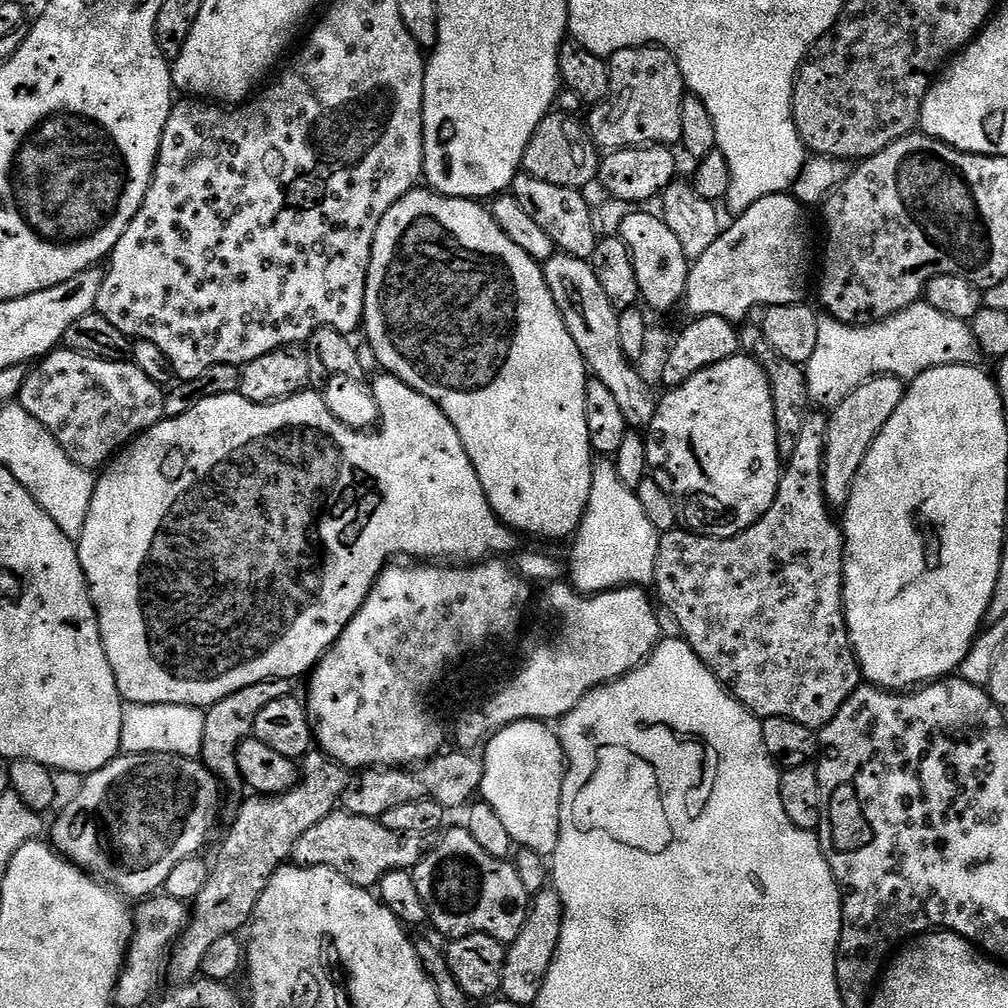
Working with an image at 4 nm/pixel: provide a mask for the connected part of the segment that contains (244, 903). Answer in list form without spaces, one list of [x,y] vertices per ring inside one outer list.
[[[313,750],[304,757],[302,771],[290,791],[283,792],[281,796],[249,795],[249,800],[237,810],[228,837],[220,844],[220,853],[216,856],[216,864],[214,860],[206,878],[206,886],[202,886],[202,894],[198,894],[194,907],[191,909],[188,927],[176,941],[166,961],[166,972],[171,979],[172,976],[176,982],[191,982],[197,979],[201,975],[200,967],[205,967],[206,954],[210,951],[210,945],[218,938],[227,938],[239,933],[241,931],[239,928],[243,924],[245,927],[251,921],[254,910],[258,906],[258,898],[262,898],[262,890],[266,890],[272,875],[281,866],[289,863],[298,838],[302,838],[302,834],[306,834],[306,830],[318,826],[318,822],[322,822],[322,818],[337,811],[349,779],[349,769],[331,760],[324,752]]]

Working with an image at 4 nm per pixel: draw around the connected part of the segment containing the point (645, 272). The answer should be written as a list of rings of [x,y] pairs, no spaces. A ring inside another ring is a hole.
[[[632,210],[627,213],[619,230],[619,237],[626,242],[632,251],[634,274],[638,274],[638,290],[640,299],[649,304],[656,312],[668,312],[675,304],[684,299],[684,291],[688,285],[690,261],[679,244],[674,230],[659,215],[651,216],[648,210]]]

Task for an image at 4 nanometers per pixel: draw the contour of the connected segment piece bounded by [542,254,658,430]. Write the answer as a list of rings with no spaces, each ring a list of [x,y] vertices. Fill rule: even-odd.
[[[557,254],[543,261],[542,267],[546,286],[550,286],[550,294],[566,322],[566,330],[570,330],[570,338],[574,338],[574,346],[578,346],[589,373],[600,380],[610,390],[610,394],[614,394],[629,429],[647,429],[656,413],[657,393],[636,369],[639,367],[626,358],[622,342],[618,339],[620,312],[612,305],[610,298],[606,298],[606,290],[602,290],[598,283],[591,263]]]

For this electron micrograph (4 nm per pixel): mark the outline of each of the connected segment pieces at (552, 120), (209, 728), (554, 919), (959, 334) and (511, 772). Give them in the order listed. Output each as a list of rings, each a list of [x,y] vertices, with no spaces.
[[[553,110],[541,122],[538,130],[534,130],[534,138],[530,138],[530,146],[526,146],[522,168],[535,180],[550,182],[554,186],[582,189],[587,183],[598,179],[601,159],[601,149],[592,141],[587,127],[577,117],[565,116]]]
[[[263,680],[254,686],[246,686],[226,698],[222,698],[204,712],[202,750],[199,759],[216,775],[216,779],[222,782],[227,791],[228,788],[232,792],[242,788],[242,777],[236,761],[236,751],[243,740],[252,736],[254,718],[258,718],[258,710],[270,706],[270,702],[274,702],[278,698],[293,695],[292,686],[294,686],[292,680]]]
[[[554,890],[537,892],[531,897],[528,917],[522,926],[522,934],[507,949],[508,961],[504,963],[504,977],[500,992],[509,1005],[535,1005],[538,994],[544,985],[546,974],[554,962],[558,950],[558,938],[562,934],[564,907],[562,898]]]
[[[925,302],[912,304],[906,310],[873,324],[843,324],[833,316],[824,314],[818,322],[818,346],[806,365],[808,398],[817,409],[835,410],[843,400],[850,398],[850,394],[854,394],[854,390],[858,390],[858,386],[870,382],[876,376],[897,376],[899,380],[911,382],[926,370],[940,365],[976,364],[981,354],[967,321],[938,312]]]
[[[516,720],[505,724],[503,728],[493,731],[492,741],[482,751],[484,773],[480,783],[479,795],[483,803],[494,806],[498,819],[505,824],[513,845],[529,848],[545,858],[551,857],[558,846],[560,837],[560,803],[562,802],[562,786],[566,771],[564,747],[560,745],[559,735],[552,732],[542,720]]]

